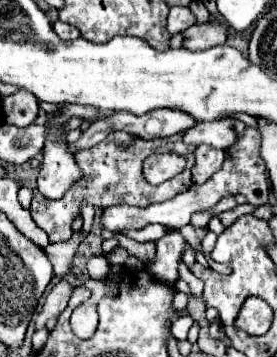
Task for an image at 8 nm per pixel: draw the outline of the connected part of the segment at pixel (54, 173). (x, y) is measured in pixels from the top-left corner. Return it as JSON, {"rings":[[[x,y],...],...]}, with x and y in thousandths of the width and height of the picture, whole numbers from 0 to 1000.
{"rings":[[[231,356],[188,361],[166,378],[166,406],[152,423],[159,451],[137,490],[137,535],[173,557],[217,557],[238,529],[289,496],[289,473],[267,451],[267,434],[245,429],[238,395],[209,395],[224,373]]]}

